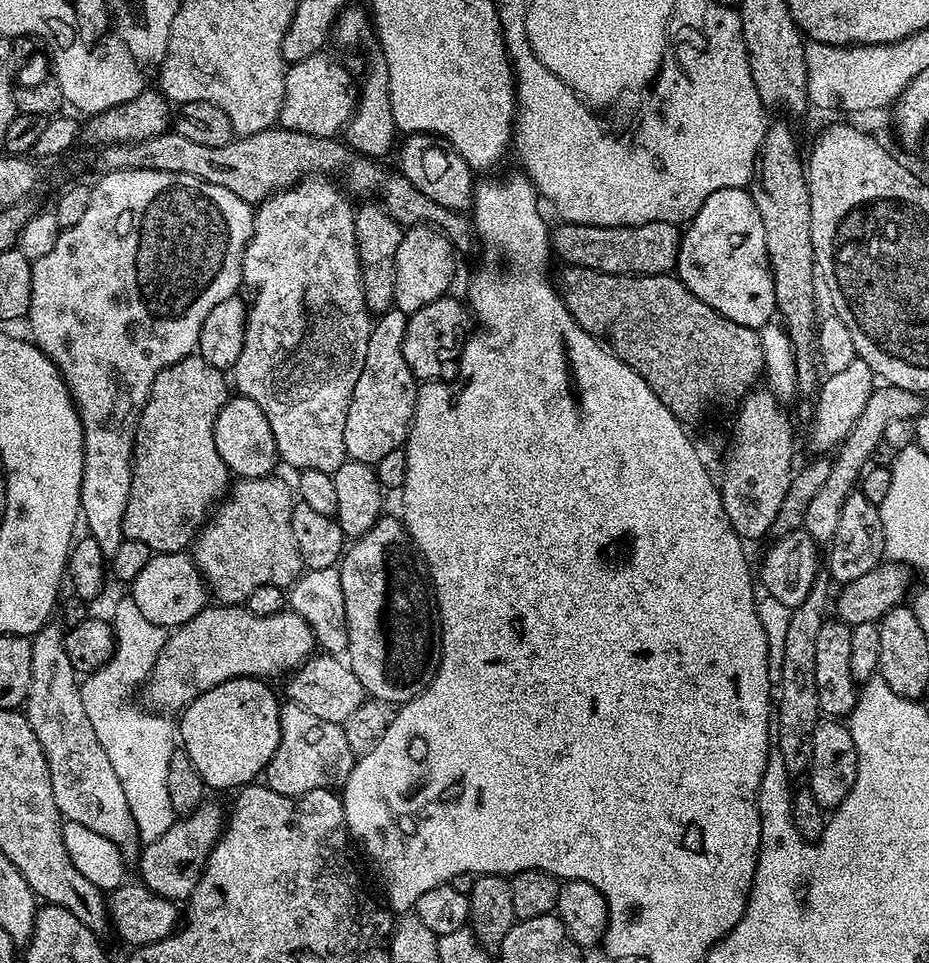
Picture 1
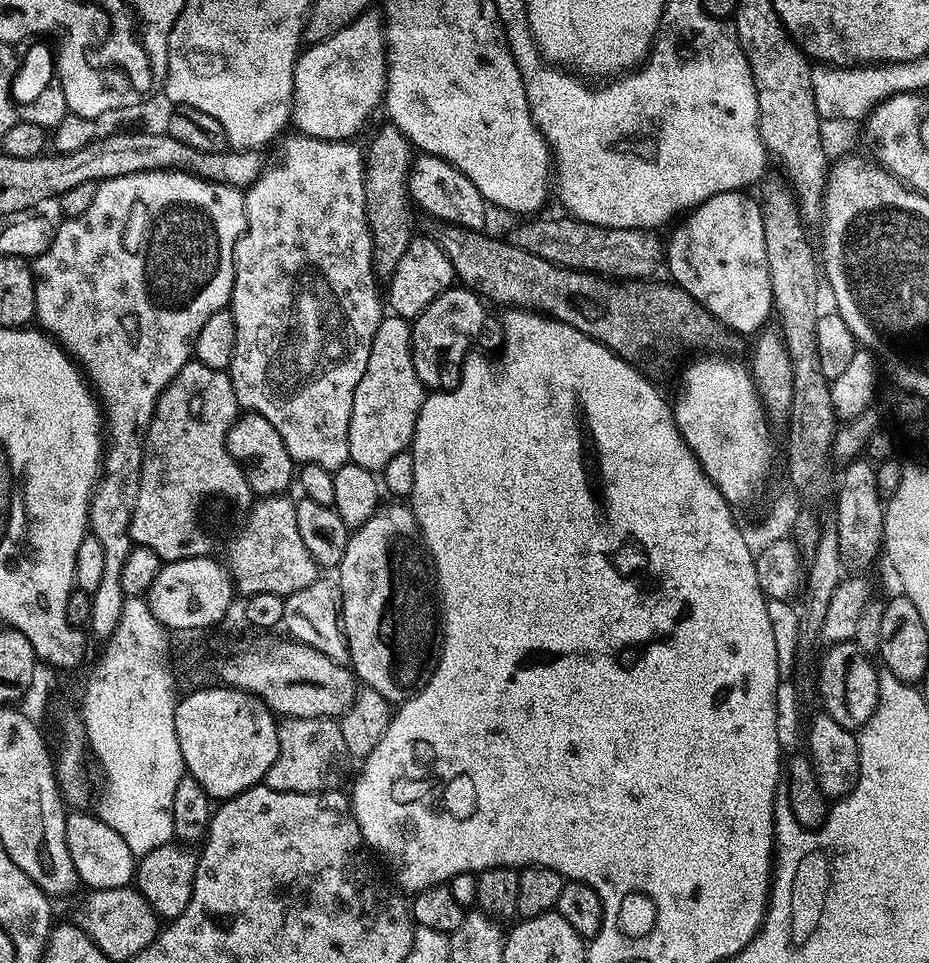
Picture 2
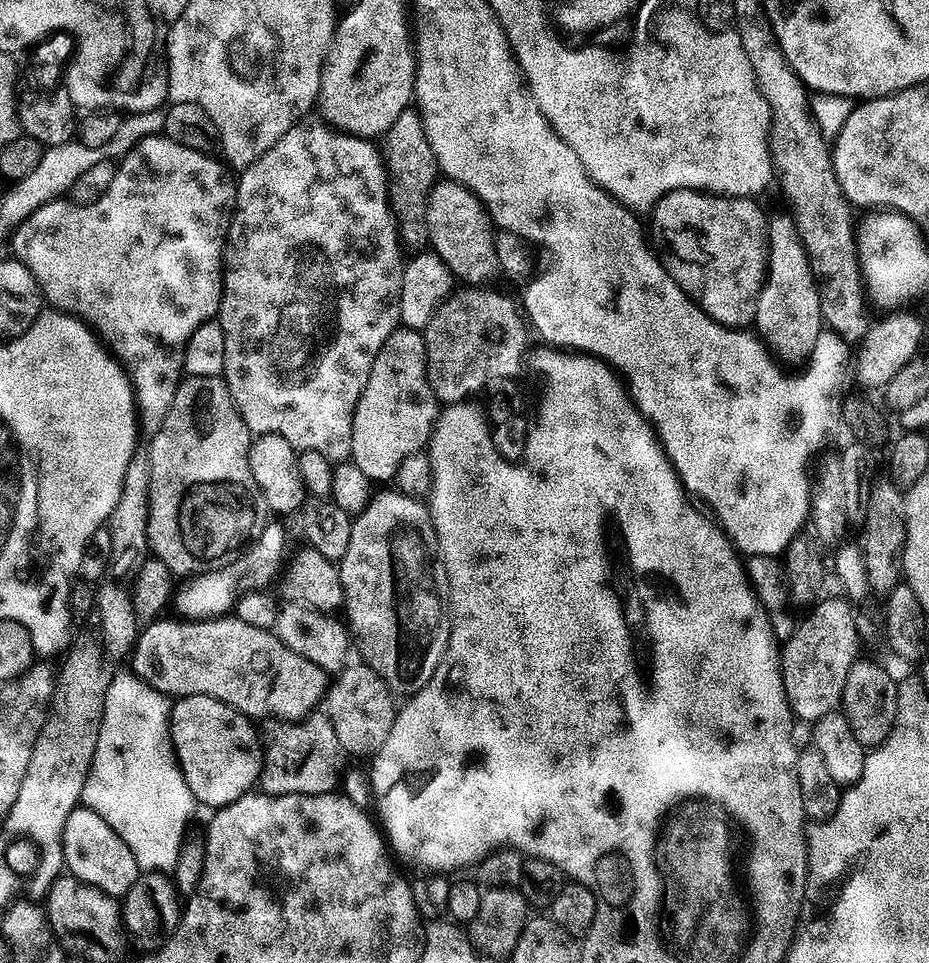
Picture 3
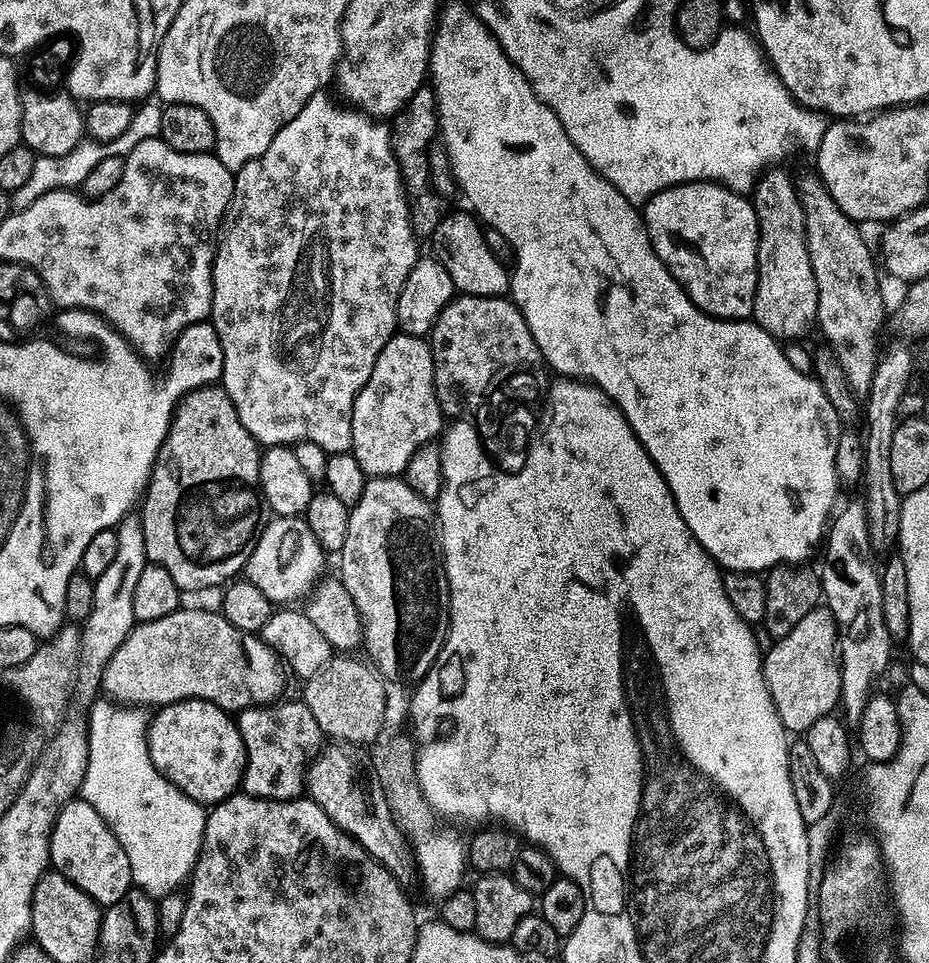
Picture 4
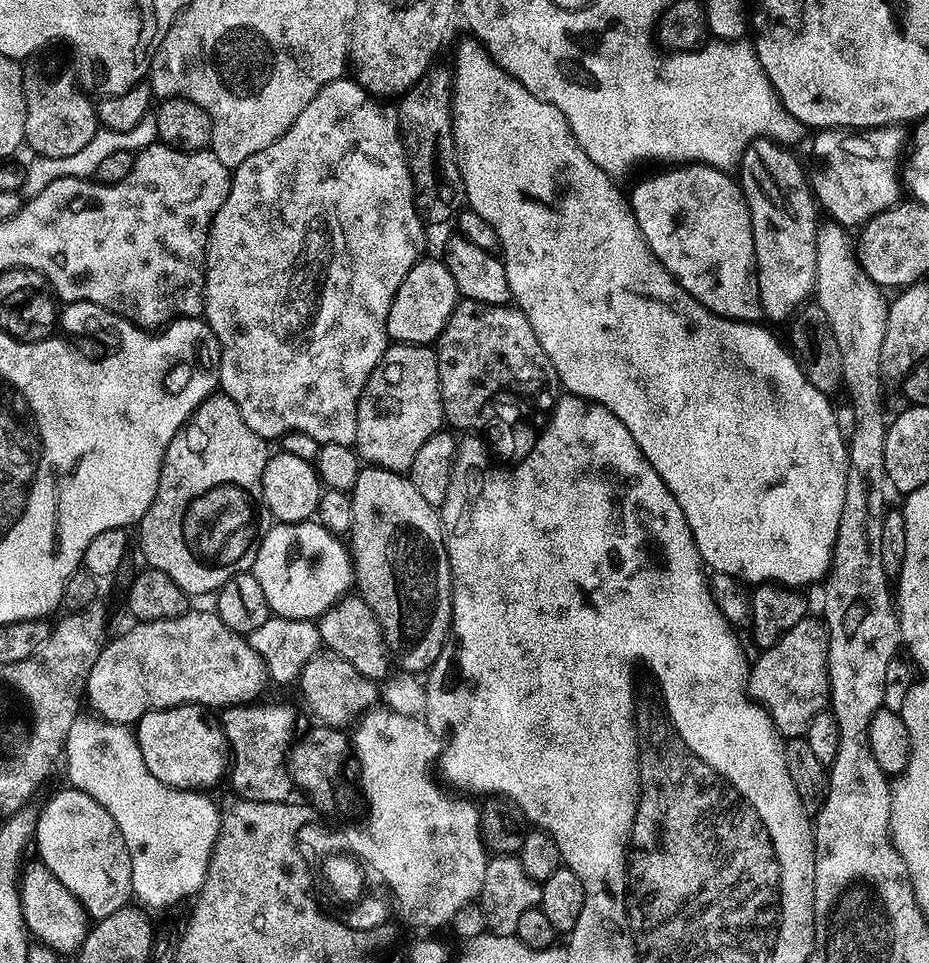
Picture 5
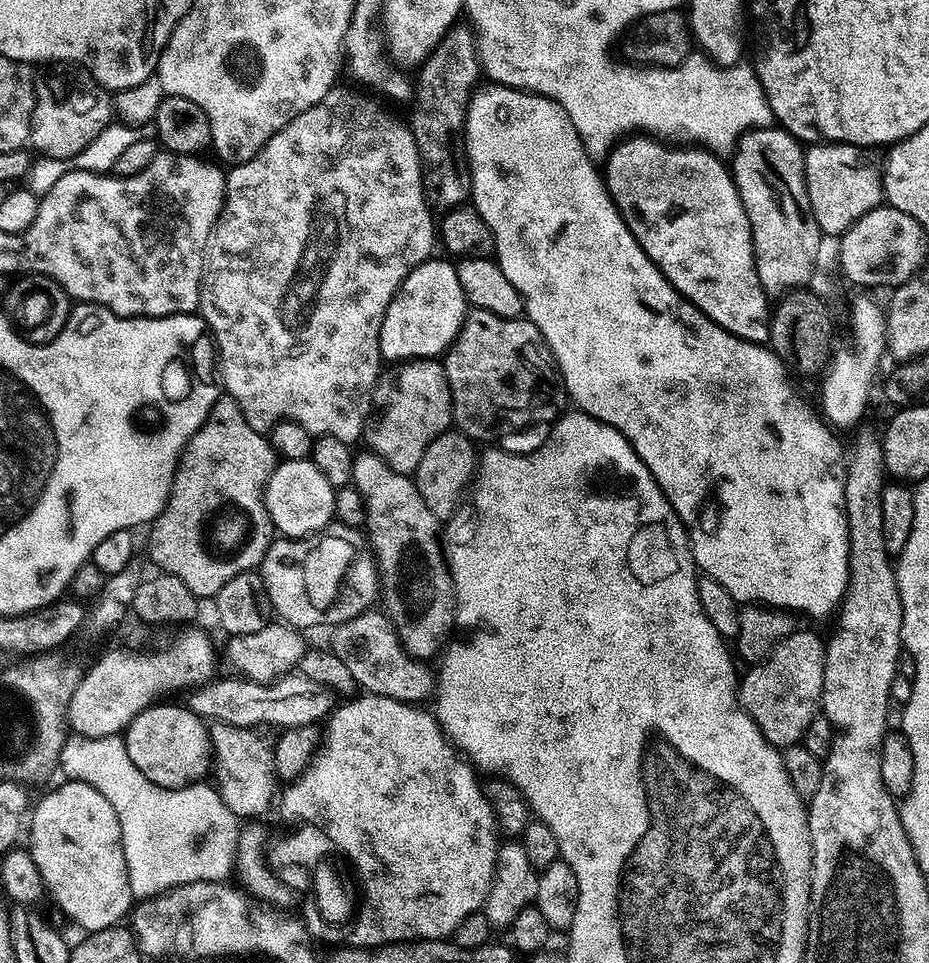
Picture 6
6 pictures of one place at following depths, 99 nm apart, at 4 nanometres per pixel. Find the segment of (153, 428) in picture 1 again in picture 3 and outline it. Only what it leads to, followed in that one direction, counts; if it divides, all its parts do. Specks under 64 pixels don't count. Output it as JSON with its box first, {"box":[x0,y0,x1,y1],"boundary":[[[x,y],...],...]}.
{"box":[146,375,262,578],"boundary":[[[223,375],[218,376],[189,376],[181,379],[178,390],[174,394],[174,402],[170,402],[170,414],[166,414],[166,422],[147,441],[146,455],[150,458],[150,494],[148,495],[148,546],[151,555],[162,562],[172,571],[173,577],[187,578],[205,569],[226,567],[231,560],[235,559],[244,551],[253,535],[252,527],[256,519],[262,513],[262,501],[258,482],[254,482],[254,474],[250,474],[250,458],[248,451],[254,439],[253,433],[249,432],[246,422],[238,414],[234,406],[234,398],[228,389],[228,383]]]}

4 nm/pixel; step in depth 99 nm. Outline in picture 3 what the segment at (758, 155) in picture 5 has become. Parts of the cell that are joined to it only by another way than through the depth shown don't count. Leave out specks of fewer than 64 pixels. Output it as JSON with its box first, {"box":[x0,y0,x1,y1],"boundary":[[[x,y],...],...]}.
{"box":[755,215,822,365],"boundary":[[[791,215],[767,217],[768,267],[756,303],[755,331],[764,347],[781,365],[800,364],[809,359],[822,331],[820,289],[812,274],[806,250],[800,245]]]}

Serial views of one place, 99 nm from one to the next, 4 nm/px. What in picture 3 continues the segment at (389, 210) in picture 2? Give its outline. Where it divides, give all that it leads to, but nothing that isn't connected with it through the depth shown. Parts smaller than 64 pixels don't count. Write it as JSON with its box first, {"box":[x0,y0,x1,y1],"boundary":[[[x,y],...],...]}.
{"box":[382,110,438,250],"boundary":[[[409,110],[398,114],[394,126],[390,126],[390,130],[384,132],[382,155],[386,173],[388,207],[392,219],[396,222],[399,243],[405,249],[406,247],[412,248],[411,250],[427,249],[429,247],[426,222],[428,191],[438,179],[438,169],[434,150],[430,150],[430,142],[426,138],[420,117],[415,111]]]}

